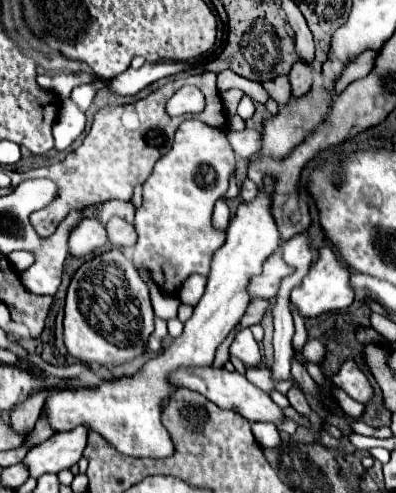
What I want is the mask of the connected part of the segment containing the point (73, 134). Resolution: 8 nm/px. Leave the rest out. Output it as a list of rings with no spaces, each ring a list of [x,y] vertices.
[[[65,103],[59,111],[59,117],[53,125],[53,137],[55,137],[55,149],[63,151],[67,149],[83,131],[85,127],[85,115],[73,105],[73,103]]]

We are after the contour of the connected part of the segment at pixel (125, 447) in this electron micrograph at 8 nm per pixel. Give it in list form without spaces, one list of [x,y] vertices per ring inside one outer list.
[[[267,177],[267,189],[261,189],[255,201],[239,205],[235,219],[227,227],[225,245],[213,255],[205,295],[195,305],[191,319],[185,323],[183,335],[173,339],[159,355],[151,357],[135,375],[103,379],[95,389],[67,389],[49,395],[43,409],[47,409],[49,423],[55,431],[69,431],[77,425],[87,425],[87,429],[97,431],[103,439],[111,441],[119,453],[129,457],[165,459],[175,453],[171,435],[161,423],[163,405],[167,405],[167,397],[175,391],[175,385],[171,385],[171,373],[179,367],[211,365],[217,347],[243,317],[249,305],[249,295],[245,291],[249,279],[261,271],[263,261],[281,245],[279,231],[269,213],[269,191],[271,177]]]

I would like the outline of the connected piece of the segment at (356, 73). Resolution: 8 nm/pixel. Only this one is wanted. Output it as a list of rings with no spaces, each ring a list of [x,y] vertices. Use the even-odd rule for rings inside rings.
[[[365,51],[365,53],[361,53],[357,59],[353,59],[351,63],[347,63],[347,67],[343,69],[343,73],[339,75],[339,79],[337,79],[337,83],[335,83],[335,95],[341,93],[341,91],[345,89],[345,85],[349,85],[351,81],[365,77],[365,75],[371,71],[371,67],[373,67],[375,57],[377,57],[377,53]]]

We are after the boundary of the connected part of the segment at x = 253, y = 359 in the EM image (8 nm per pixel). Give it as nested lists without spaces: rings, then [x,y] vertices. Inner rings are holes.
[[[243,329],[243,331],[235,337],[235,341],[233,341],[231,347],[229,347],[229,353],[231,353],[233,357],[239,357],[239,359],[245,363],[245,367],[259,367],[259,365],[261,365],[259,345],[257,345],[257,341],[253,339],[253,335],[251,335],[249,329]]]

